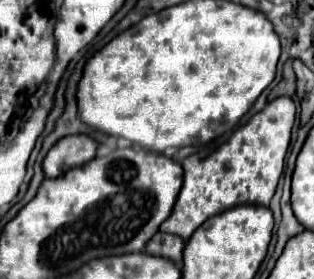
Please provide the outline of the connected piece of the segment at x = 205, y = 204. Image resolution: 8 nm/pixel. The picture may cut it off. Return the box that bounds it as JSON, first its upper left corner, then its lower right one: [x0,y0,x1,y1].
[159,96,295,240]

